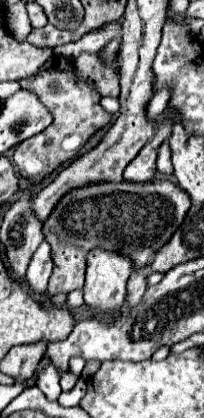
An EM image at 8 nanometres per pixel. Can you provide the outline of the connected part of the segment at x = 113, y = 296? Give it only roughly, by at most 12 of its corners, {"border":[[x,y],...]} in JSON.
{"border":[[88,252],[84,302],[106,316],[124,306],[132,258]]}

